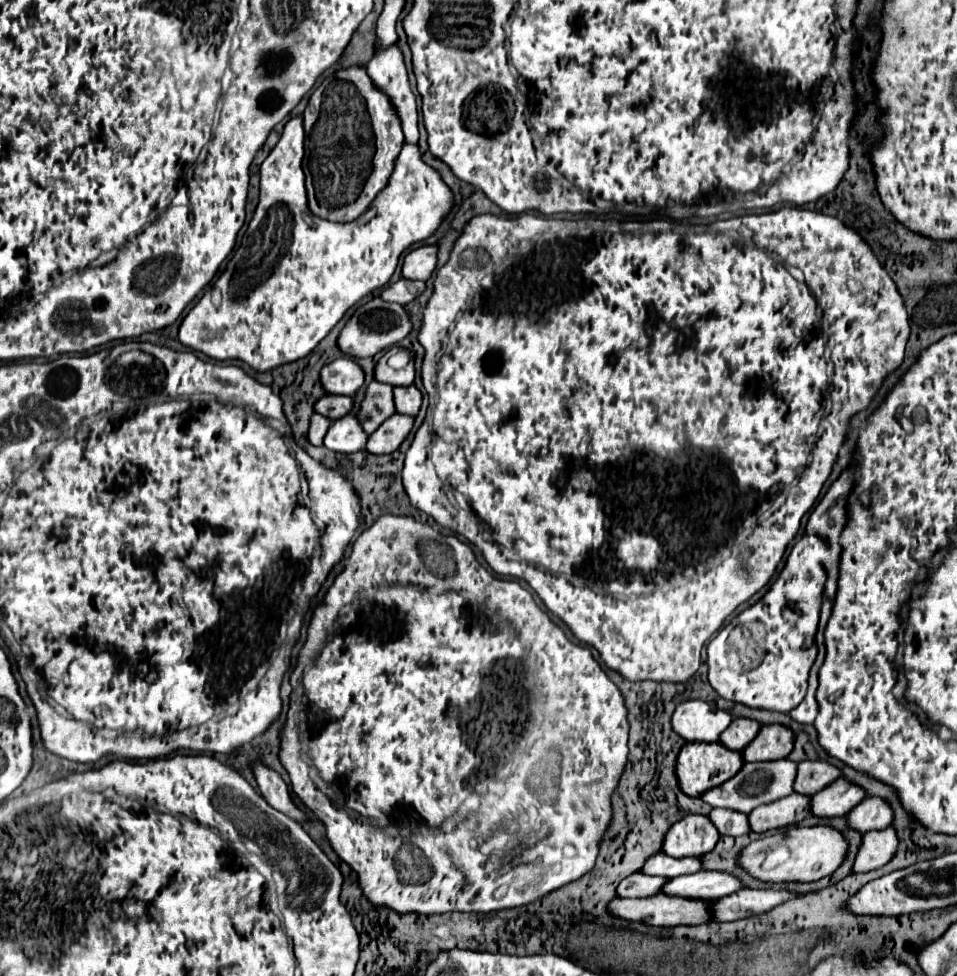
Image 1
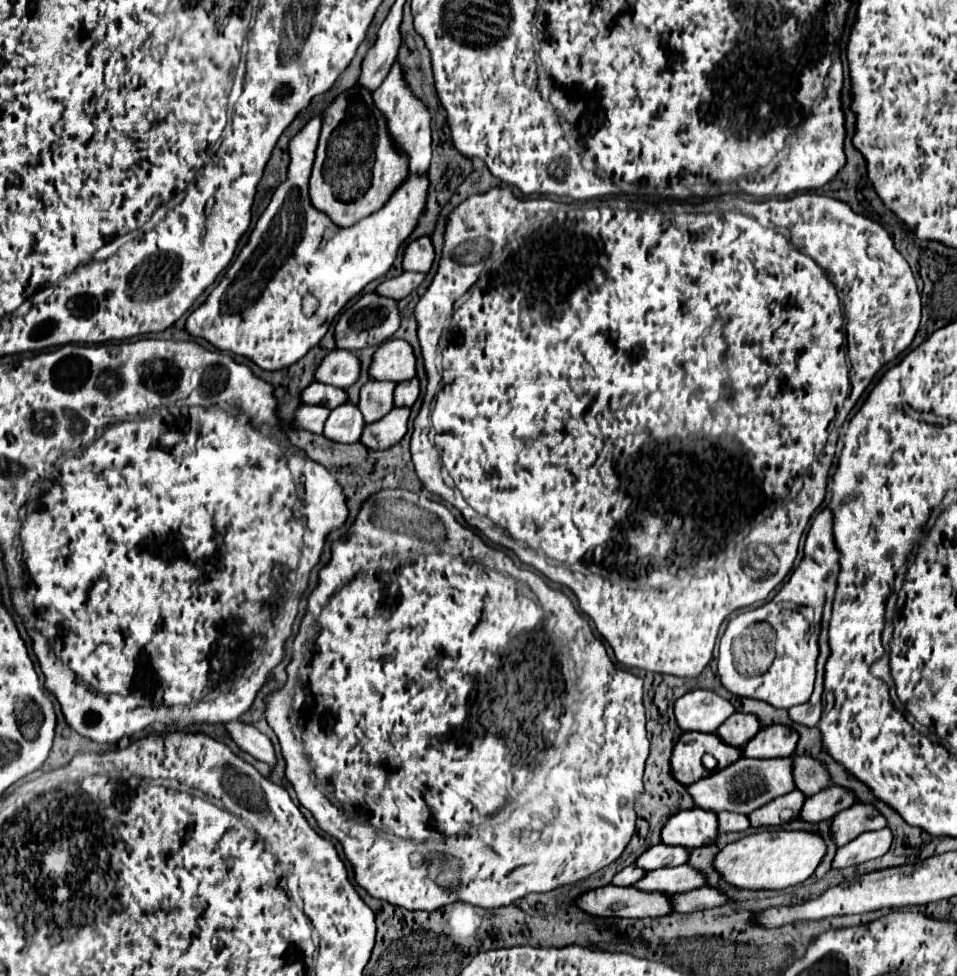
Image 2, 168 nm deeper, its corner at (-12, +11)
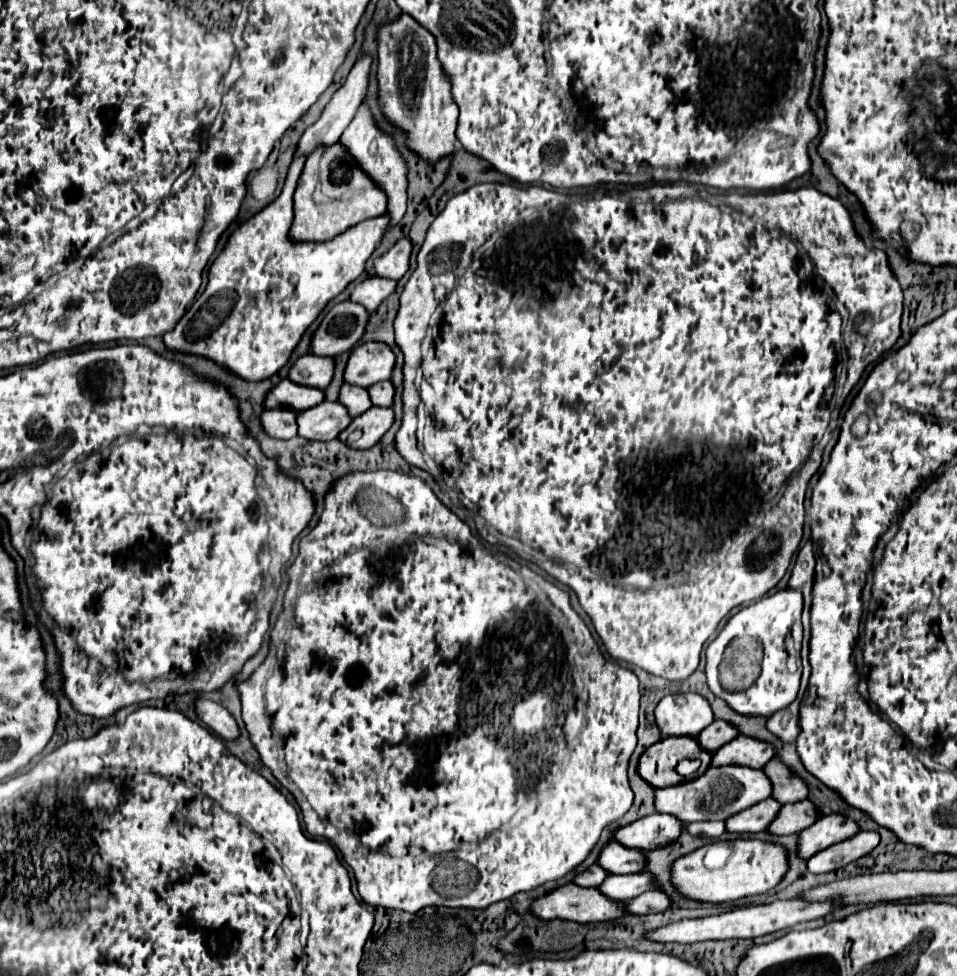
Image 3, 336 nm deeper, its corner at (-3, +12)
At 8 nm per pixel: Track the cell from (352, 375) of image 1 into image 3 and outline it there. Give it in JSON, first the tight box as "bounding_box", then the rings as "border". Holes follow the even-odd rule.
{"bounding_box":[289,354,335,390],"border":[[[305,354],[297,358],[297,362],[289,370],[289,378],[295,384],[311,386],[319,390],[325,390],[331,384],[333,374],[335,374],[335,360],[315,354]]]}

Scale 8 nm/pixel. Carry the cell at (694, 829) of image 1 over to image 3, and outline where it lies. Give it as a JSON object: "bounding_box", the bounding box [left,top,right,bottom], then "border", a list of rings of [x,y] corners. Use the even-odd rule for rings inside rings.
{"bounding_box":[615,814,687,850],"border":[[[651,814],[645,816],[625,828],[621,828],[615,834],[615,840],[621,844],[627,844],[629,848],[643,848],[643,850],[655,850],[661,846],[671,844],[685,832],[687,824],[679,824],[675,816],[667,814]]]}

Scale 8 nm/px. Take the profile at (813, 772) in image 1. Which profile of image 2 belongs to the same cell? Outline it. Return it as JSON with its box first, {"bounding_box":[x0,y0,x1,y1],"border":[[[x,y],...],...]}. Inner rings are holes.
{"bounding_box":[792,755,832,797],"border":[[[806,755],[792,757],[792,775],[796,789],[800,789],[806,797],[812,797],[832,785],[832,781],[828,781],[828,773],[824,773],[824,765]]]}

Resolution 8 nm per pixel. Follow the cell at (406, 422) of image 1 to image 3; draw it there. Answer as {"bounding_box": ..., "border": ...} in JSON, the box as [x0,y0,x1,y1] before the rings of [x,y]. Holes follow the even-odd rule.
{"bounding_box":[341,408,393,448],"border":[[[369,408],[365,414],[353,418],[347,430],[341,432],[341,440],[349,444],[351,448],[371,448],[375,446],[383,434],[393,426],[393,410],[391,408]],[[353,432],[359,434],[357,440],[353,440]]]}

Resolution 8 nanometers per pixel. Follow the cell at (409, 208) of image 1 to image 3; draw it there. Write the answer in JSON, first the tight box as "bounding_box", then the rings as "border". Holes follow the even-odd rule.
{"bounding_box":[163,156,389,380],"border":[[[293,156],[293,162],[289,166],[285,184],[281,194],[267,204],[261,212],[257,212],[253,218],[243,222],[225,244],[223,252],[217,256],[213,266],[209,268],[209,282],[199,298],[187,308],[179,324],[163,334],[163,340],[167,348],[205,356],[215,360],[221,366],[227,366],[231,372],[241,376],[243,380],[265,380],[279,372],[301,342],[307,328],[317,320],[317,316],[323,312],[329,300],[339,296],[353,280],[357,280],[365,272],[365,264],[375,252],[377,244],[381,242],[387,226],[389,226],[389,214],[385,212],[379,218],[371,218],[365,222],[359,222],[333,240],[327,242],[295,242],[289,238],[289,228],[293,224],[293,192],[299,180],[299,174],[303,170],[305,158]]]}

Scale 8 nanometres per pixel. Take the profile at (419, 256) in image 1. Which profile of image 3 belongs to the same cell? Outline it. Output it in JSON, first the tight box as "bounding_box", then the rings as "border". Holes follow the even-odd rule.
{"bounding_box":[373,238,413,280],"border":[[[401,238],[387,254],[377,258],[373,262],[375,274],[383,278],[393,278],[399,280],[407,270],[409,270],[409,258],[411,258],[413,244],[409,238]]]}

